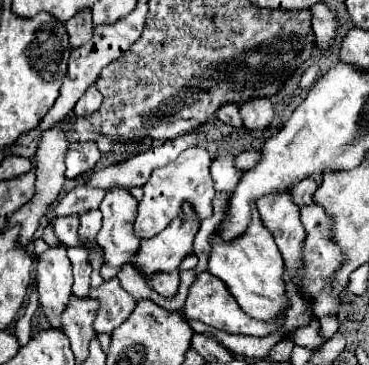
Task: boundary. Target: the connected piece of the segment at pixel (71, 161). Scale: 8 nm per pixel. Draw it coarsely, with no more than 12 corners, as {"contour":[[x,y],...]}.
{"contour":[[72,142],[64,156],[66,176],[92,170],[96,142]]}

